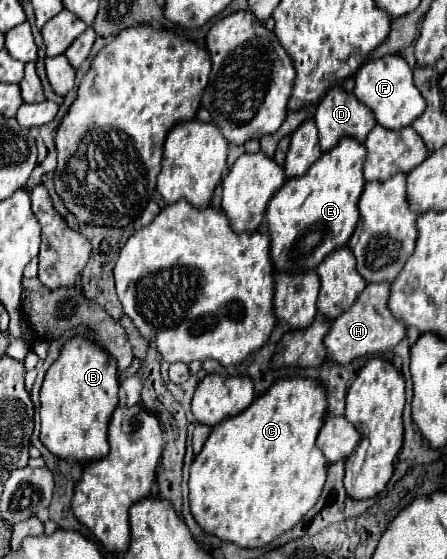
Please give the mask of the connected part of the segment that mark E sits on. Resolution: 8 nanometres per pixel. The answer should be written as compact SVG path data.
M344 137L334 149L324 153L306 175L288 179L270 199L266 225L274 273L294 273L294 269L312 271L326 255L348 243L360 219L358 199L366 183L362 175L364 157L364 145L356 143L356 139Z

